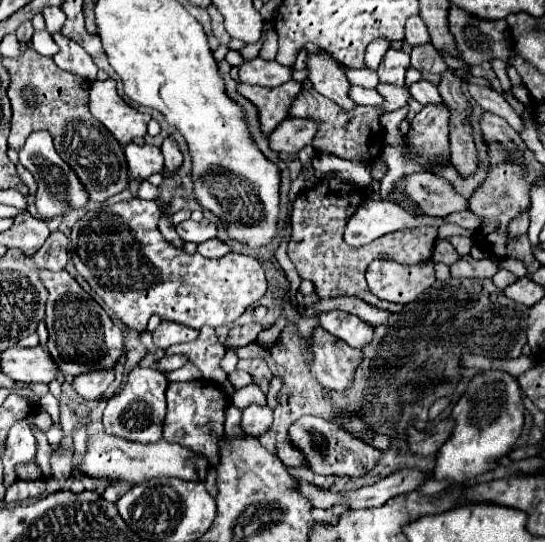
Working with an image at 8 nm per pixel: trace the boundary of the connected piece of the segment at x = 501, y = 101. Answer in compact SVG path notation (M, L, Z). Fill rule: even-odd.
M473 84L469 86L469 92L471 92L471 96L475 98L475 102L483 110L489 110L489 112L505 118L515 132L523 132L525 130L523 118L509 106L509 102L499 92L495 92L491 88L483 88L483 86L473 86Z

